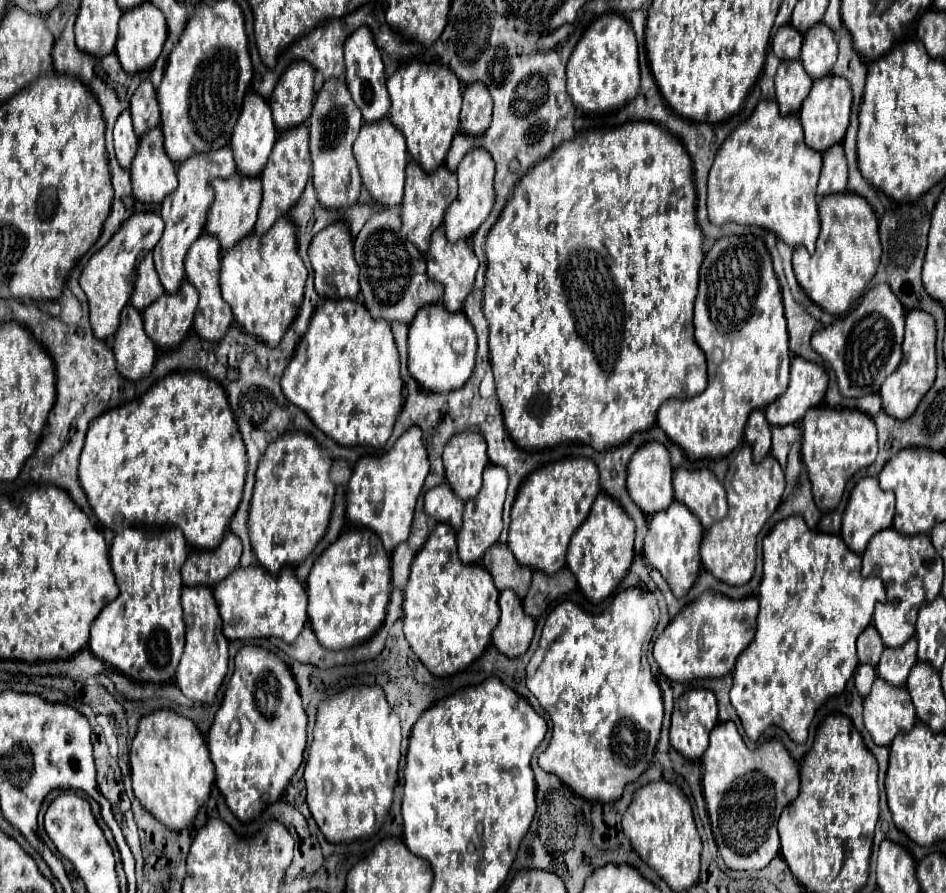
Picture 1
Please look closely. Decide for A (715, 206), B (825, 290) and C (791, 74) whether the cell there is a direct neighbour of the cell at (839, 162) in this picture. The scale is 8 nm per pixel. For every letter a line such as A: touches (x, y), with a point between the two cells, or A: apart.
A: touches (819, 176)
B: touches (832, 194)
C: apart

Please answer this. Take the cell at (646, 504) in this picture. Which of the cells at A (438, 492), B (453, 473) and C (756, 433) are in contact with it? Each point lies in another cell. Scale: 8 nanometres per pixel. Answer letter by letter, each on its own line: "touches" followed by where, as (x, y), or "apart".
A: apart
B: apart
C: apart

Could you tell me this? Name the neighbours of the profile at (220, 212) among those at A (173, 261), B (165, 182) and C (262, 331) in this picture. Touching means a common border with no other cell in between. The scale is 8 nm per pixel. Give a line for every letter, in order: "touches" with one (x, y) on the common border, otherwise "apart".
A: touches (212, 196)
B: apart
C: touches (237, 243)

